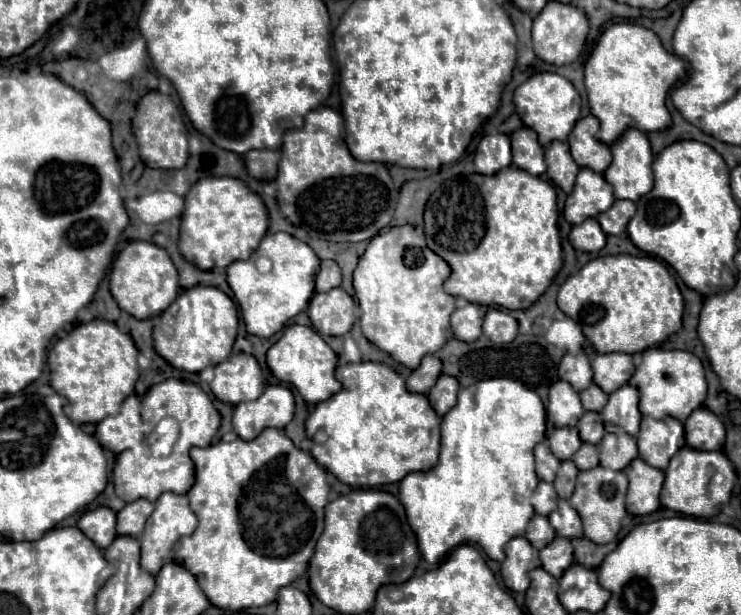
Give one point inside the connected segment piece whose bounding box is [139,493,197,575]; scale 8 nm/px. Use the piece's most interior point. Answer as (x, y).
(172, 518)

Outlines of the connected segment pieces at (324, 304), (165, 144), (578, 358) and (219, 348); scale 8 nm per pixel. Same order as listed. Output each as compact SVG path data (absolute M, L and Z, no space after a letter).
M341 287L327 293L315 293L309 303L309 319L321 335L345 335L353 317L353 299Z
M149 91L141 101L137 103L137 115L133 119L133 135L137 141L139 157L147 167L153 169L181 169L187 163L189 149L187 149L187 137L181 137L181 131L185 131L183 117L179 107L173 103L169 95L163 95L159 91Z
M579 351L575 355L565 353L559 363L559 377L571 383L575 391L583 391L585 387L589 387L593 383L591 381L593 373L591 373L591 365L585 351Z
M197 285L185 289L155 321L153 341L155 351L173 367L199 373L205 367L221 363L231 353L239 325L237 305L217 287Z

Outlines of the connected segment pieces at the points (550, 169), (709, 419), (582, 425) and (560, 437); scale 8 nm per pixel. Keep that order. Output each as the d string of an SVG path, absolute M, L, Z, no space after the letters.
M553 141L545 149L545 163L547 163L547 177L565 193L569 193L579 173L579 167L569 153L569 145L565 141Z
M699 407L685 421L687 445L699 451L717 451L725 443L725 427L709 409Z
M587 411L587 413L579 419L577 429L579 429L581 439L583 439L585 443L593 443L593 445L597 445L597 443L603 439L603 435L605 435L603 423L601 423L601 415L599 415L599 413L593 413L593 411Z
M561 427L561 429L555 429L551 435L549 435L549 447L553 451L553 455L561 461L565 459L571 459L573 453L581 447L581 439L577 435L577 429L575 427Z

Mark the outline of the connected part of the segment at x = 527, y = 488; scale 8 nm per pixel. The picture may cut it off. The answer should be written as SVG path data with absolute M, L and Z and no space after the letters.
M485 379L459 391L457 405L443 415L441 423L441 453L439 463L425 475L407 475L399 483L398 497L407 511L407 521L413 527L419 551L427 563L439 563L449 549L465 543L479 545L491 559L505 559L509 539L523 535L533 507L529 497L537 489L537 473L533 447L545 437L545 407L539 395L513 379Z

